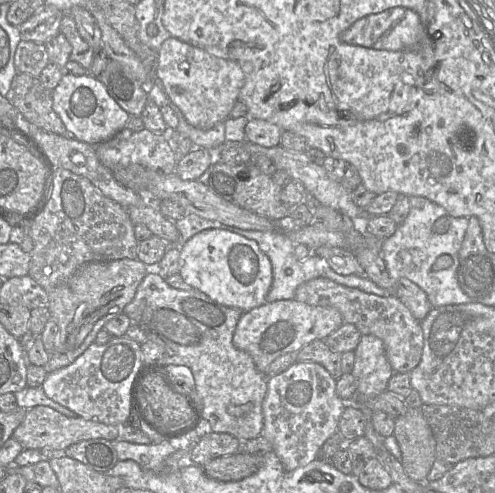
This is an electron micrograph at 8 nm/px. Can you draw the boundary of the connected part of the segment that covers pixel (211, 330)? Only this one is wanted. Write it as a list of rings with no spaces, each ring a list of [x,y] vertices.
[[[150,272],[138,286],[134,298],[125,306],[123,313],[129,317],[131,324],[147,335],[147,339],[163,348],[163,354],[156,364],[166,369],[168,366],[185,366],[189,369],[203,404],[203,419],[210,423],[212,432],[231,434],[240,440],[250,440],[261,435],[262,403],[267,392],[268,378],[257,369],[248,353],[233,345],[237,323],[244,313],[242,310],[222,305],[199,290],[173,288],[166,282],[165,277]]]

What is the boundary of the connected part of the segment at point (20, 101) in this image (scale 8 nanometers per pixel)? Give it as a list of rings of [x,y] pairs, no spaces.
[[[18,73],[6,98],[18,110],[24,125],[74,138],[53,109],[52,93],[52,90],[43,86],[38,77]]]

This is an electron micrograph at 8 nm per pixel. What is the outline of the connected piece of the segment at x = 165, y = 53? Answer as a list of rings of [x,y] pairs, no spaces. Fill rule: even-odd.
[[[172,36],[157,51],[155,78],[186,121],[202,130],[209,130],[230,117],[246,80],[238,62],[215,56]]]

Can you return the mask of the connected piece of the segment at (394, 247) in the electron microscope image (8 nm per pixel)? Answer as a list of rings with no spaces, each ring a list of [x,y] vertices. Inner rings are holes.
[[[409,196],[409,200],[410,200],[410,211],[409,211],[407,218],[402,224],[400,224],[397,227],[397,230],[392,236],[383,240],[381,249],[380,249],[380,255],[385,262],[386,269],[390,277],[395,282],[397,282],[400,278],[407,278],[411,280],[412,282],[414,282],[415,284],[417,284],[427,294],[428,300],[431,303],[432,307],[439,307],[439,306],[445,306],[445,305],[451,305],[451,304],[465,304],[469,302],[474,302],[474,300],[471,297],[469,297],[463,292],[463,290],[461,289],[459,285],[459,281],[458,281],[459,251],[461,249],[461,245],[462,245],[462,242],[463,242],[463,239],[464,239],[464,236],[465,236],[465,233],[468,227],[469,217],[453,216],[445,208],[443,208],[442,206],[438,205],[437,203],[423,196]],[[442,254],[449,255],[452,258],[452,264],[447,269],[433,270],[433,265],[437,257],[439,257]]]

